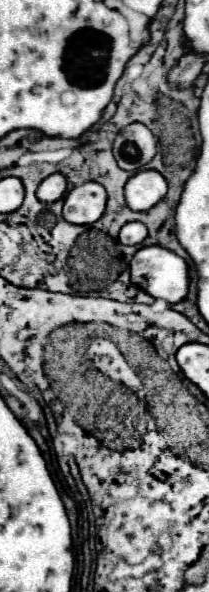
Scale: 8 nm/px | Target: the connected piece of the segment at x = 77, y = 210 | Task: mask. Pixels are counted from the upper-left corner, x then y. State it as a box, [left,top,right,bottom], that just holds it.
[63,181,107,225]

